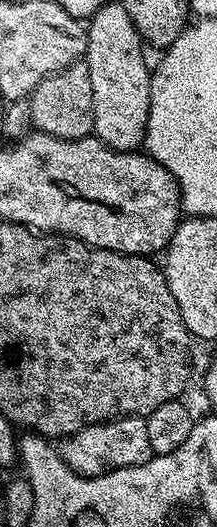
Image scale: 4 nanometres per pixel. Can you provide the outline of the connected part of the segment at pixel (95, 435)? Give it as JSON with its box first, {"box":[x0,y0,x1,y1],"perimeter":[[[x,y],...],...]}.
{"box":[60,415,155,479],"perimeter":[[[124,415],[120,419],[110,419],[107,423],[88,425],[66,436],[61,440],[60,454],[68,469],[89,479],[97,475],[107,475],[116,469],[139,467],[155,456],[152,444],[148,441],[145,418],[137,415]]]}

